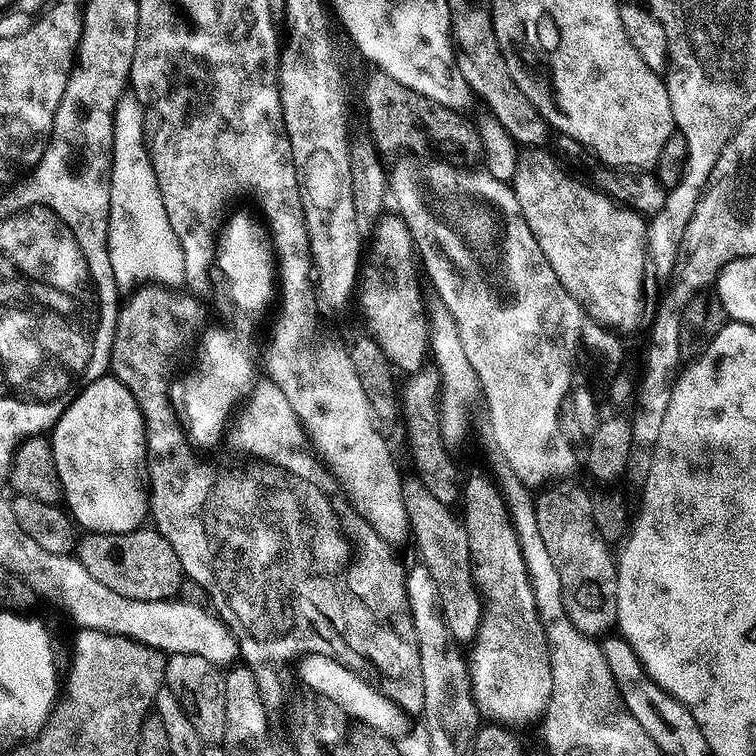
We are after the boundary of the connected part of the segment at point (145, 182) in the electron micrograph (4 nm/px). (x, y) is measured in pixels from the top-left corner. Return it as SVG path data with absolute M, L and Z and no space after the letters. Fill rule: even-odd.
M125 94L121 96L120 101L116 104L116 113L112 119L112 173L110 174L110 206L108 207L108 254L110 260L110 270L114 274L114 282L117 286L124 286L124 284L132 284L131 286L143 286L145 284L162 284L165 286L180 286L185 283L184 279L184 259L182 258L182 246L178 246L178 234L174 234L173 228L170 226L170 218L166 218L166 206L162 206L162 190L158 190L158 178L154 178L154 166L152 165L152 153L150 151L149 141L146 139L146 132L144 136L144 112L146 112L145 105L140 103L140 99L134 94Z

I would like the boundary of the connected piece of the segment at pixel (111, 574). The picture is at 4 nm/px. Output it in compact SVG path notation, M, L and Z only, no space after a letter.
M142 526L126 535L110 536L85 533L77 543L76 557L94 580L114 593L132 601L175 599L184 583L183 570L174 548L159 531Z

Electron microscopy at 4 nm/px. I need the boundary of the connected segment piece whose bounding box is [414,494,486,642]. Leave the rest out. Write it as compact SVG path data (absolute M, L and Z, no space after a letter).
M427 494L420 496L416 508L414 504L414 532L420 535L419 557L438 585L441 610L452 639L456 642L475 641L480 630L480 621L484 619L486 604L472 578L468 535L461 521L452 517L452 510L447 505Z

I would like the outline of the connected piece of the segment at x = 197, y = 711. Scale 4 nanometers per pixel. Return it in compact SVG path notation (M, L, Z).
M171 654L164 666L164 682L178 698L178 706L182 706L194 730L198 730L200 741L208 746L223 745L228 734L224 672L206 658L198 658L198 654Z

